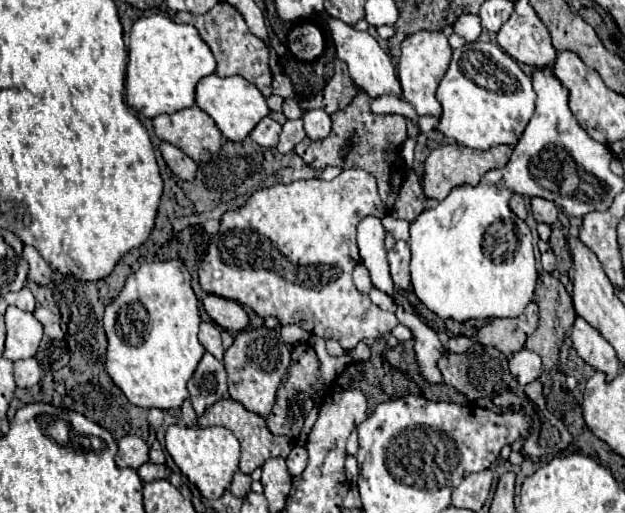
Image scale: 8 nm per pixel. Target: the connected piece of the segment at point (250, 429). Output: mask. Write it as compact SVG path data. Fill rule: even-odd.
M221 399L215 405L211 405L209 409L205 409L205 413L199 417L199 427L211 427L211 425L221 425L227 427L235 433L235 437L241 441L241 461L239 461L239 469L243 473L253 473L257 467L263 467L263 463L272 457L288 457L295 445L295 440L287 436L275 436L265 425L265 419L257 413L247 411L241 403L233 401L233 399Z

